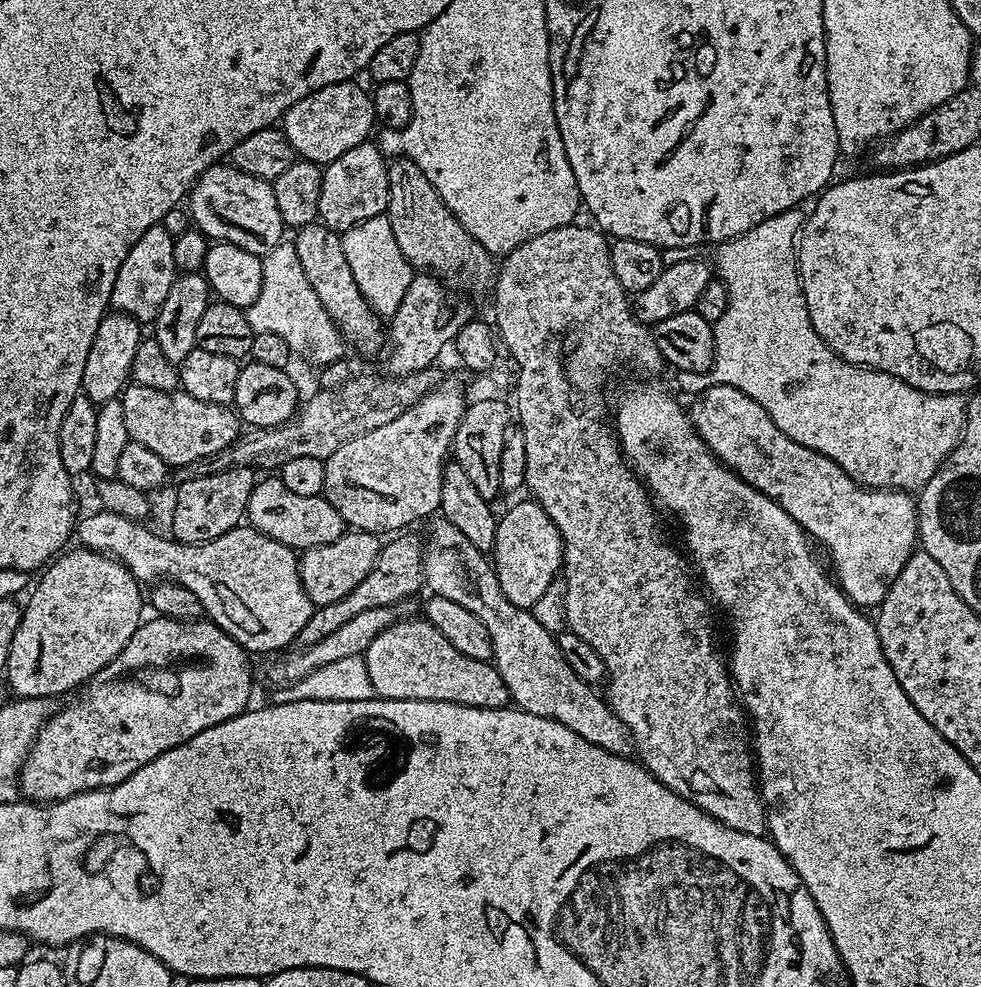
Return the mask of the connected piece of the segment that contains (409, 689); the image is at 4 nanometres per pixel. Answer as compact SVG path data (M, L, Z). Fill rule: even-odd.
M397 619L362 653L381 700L437 700L471 708L506 708L510 697L495 664L466 657L428 619Z

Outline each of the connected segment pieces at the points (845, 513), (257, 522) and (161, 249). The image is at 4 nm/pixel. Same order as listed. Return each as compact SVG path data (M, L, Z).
M713 384L693 400L696 401L692 408L690 404L692 424L721 464L725 464L747 484L754 486L754 490L778 502L778 506L782 506L782 510L786 510L786 514L790 514L790 518L794 518L794 522L798 522L813 541L821 540L828 547L828 552L836 563L835 579L853 604L864 610L875 609L881 604L894 578L902 574L902 566L906 566L913 552L917 551L916 500L907 492L866 488L857 484L850 478L850 474L846 474L846 470L842 470L842 466L838 466L838 462L782 434L782 430L774 426L770 414L766 414L766 410L762 410L762 406L754 402L754 398L742 394L742 390L734 390L734 386Z
M279 475L265 476L268 476L265 480L257 479L250 494L246 520L251 527L293 550L326 546L326 542L334 542L345 532L346 525L342 514L338 514L338 510L330 506L330 502L323 494L293 494L286 487L286 482L280 480Z
M163 223L155 224L134 246L130 246L130 254L126 254L126 262L118 270L118 278L114 278L114 290L110 301L117 312L125 312L140 321L141 325L153 323L162 306L166 302L166 294L170 294L170 286L175 282L178 269L174 262L174 237L165 230Z

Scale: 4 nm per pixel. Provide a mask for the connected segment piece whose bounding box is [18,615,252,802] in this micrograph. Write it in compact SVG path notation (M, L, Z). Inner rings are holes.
M157 615L154 619L145 619L140 628L134 630L118 658L83 685L80 700L61 712L59 709L44 723L18 777L25 801L65 800L95 788L113 788L142 766L154 762L154 758L166 754L166 750L194 738L194 734L202 734L202 730L210 726L233 720L249 707L248 699L252 696L250 656L233 636L226 635L223 628L208 618L174 620Z

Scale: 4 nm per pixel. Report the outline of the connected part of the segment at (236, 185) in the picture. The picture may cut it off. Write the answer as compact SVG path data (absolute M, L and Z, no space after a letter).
M230 162L212 164L196 179L187 197L186 208L191 223L209 241L233 244L261 258L285 239L286 225L282 222L282 214L278 214L278 202L271 183L238 170Z

